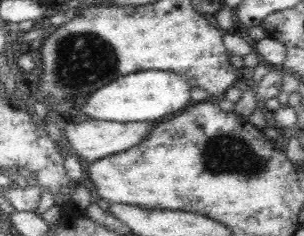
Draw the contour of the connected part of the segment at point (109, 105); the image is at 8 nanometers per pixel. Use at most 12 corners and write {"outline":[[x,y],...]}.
{"outline":[[139,71],[79,109],[98,121],[159,122],[189,106],[172,72]]}

